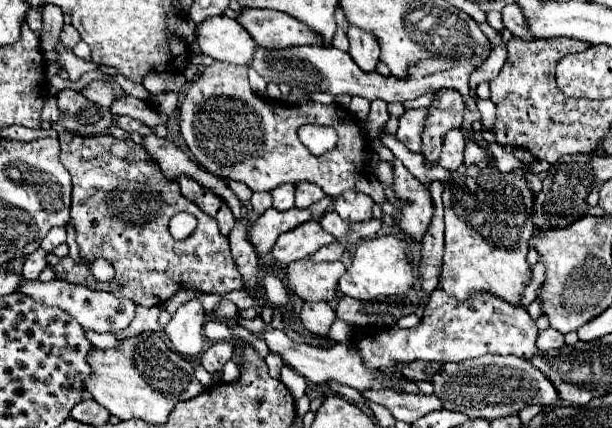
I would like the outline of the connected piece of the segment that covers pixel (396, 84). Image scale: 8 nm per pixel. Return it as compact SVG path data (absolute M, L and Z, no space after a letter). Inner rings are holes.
M492 42L476 44L472 56L474 60L446 60L446 58L424 58L412 64L406 70L404 78L396 76L380 76L378 72L362 72L358 64L350 58L348 52L338 48L324 48L324 46L292 46L292 48L276 48L268 50L256 46L254 58L250 68L254 68L266 82L274 84L288 84L290 88L302 88L304 92L328 92L332 96L350 94L362 96L368 100L384 100L384 102L406 102L414 100L426 92L436 92L440 88L454 88L464 98L468 96L468 78L470 74L490 56Z

